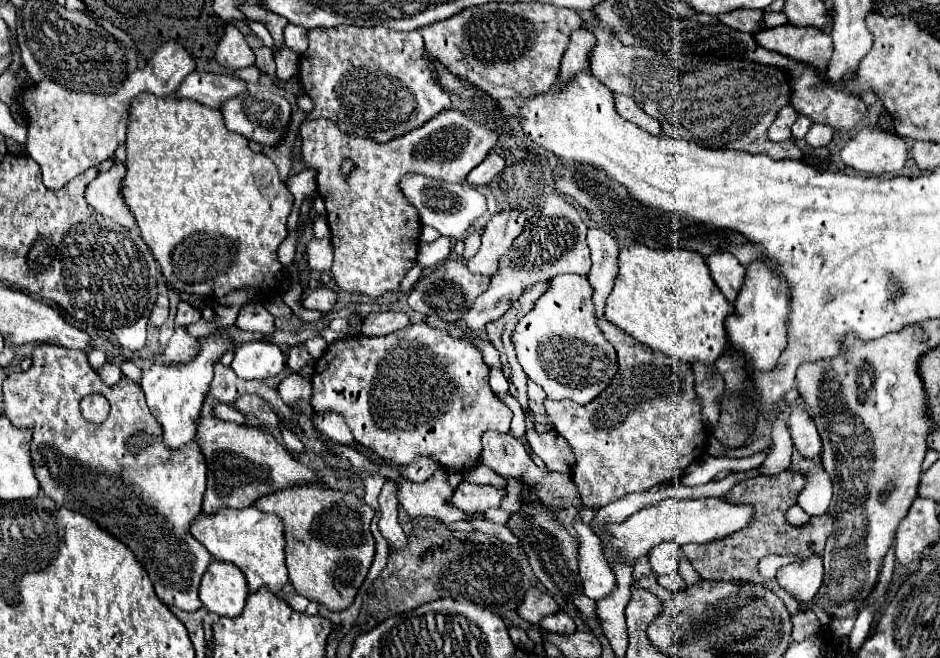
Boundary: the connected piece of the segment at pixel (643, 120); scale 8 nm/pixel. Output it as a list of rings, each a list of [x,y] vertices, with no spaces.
[[[615,94],[615,106],[617,106],[617,112],[619,112],[625,120],[637,124],[639,128],[643,128],[645,132],[649,132],[649,134],[653,134],[653,136],[663,136],[659,122],[657,122],[655,118],[651,118],[649,114],[645,114],[633,98],[623,96],[623,94]]]

